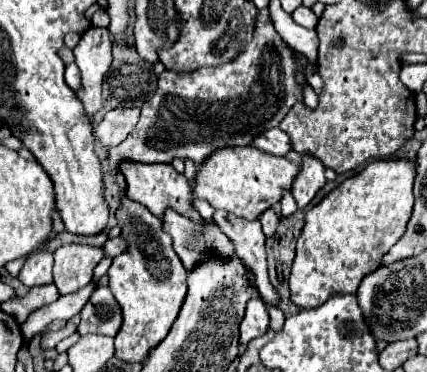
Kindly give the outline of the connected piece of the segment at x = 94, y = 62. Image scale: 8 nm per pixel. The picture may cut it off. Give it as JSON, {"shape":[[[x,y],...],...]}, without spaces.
{"shape":[[[89,27],[79,45],[73,49],[77,65],[83,77],[83,89],[79,99],[87,113],[95,113],[101,107],[101,83],[111,65],[111,33],[105,27]]]}

